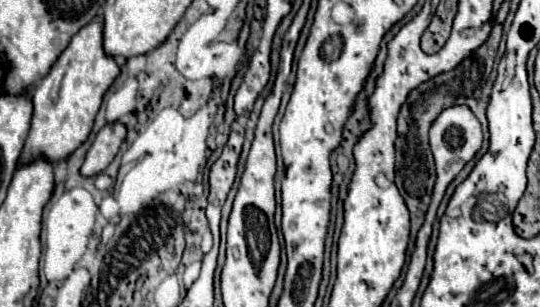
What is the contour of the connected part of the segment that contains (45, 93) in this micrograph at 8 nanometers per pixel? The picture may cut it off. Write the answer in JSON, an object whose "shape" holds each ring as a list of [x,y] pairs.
{"shape":[[[97,16],[89,26],[81,28],[61,52],[49,74],[33,88],[33,120],[21,154],[21,162],[29,162],[43,154],[51,162],[67,158],[81,142],[87,140],[95,114],[99,112],[105,92],[119,76],[119,64],[103,50],[103,20]]]}

